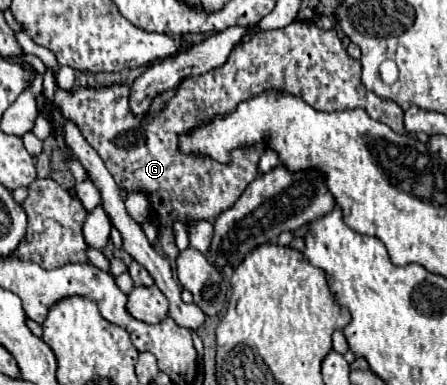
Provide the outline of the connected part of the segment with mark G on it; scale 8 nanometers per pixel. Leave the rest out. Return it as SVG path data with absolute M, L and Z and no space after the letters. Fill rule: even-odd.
M292 21L282 29L256 31L230 53L222 67L180 81L174 95L164 103L164 109L152 115L152 119L148 119L148 113L140 117L132 113L128 105L130 85L124 83L108 87L76 87L72 91L56 89L54 103L62 115L68 115L68 119L78 125L84 139L98 151L118 187L148 197L150 215L160 227L158 245L170 259L176 259L180 251L174 239L174 223L180 221L186 227L192 227L196 221L214 223L222 211L230 209L240 199L248 183L260 175L258 161L268 149L268 141L258 141L256 145L234 149L230 163L220 165L218 161L212 161L212 157L200 153L182 153L178 137L214 117L226 117L240 101L250 101L264 91L304 97L316 111L330 113L360 107L372 119L386 123L392 131L408 135L400 105L366 89L360 81L360 61L348 55L336 29L324 31L314 21Z

